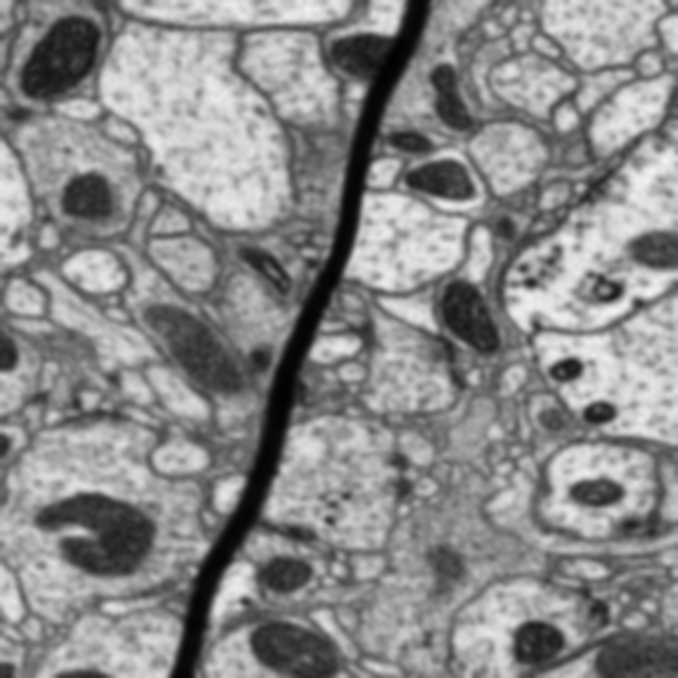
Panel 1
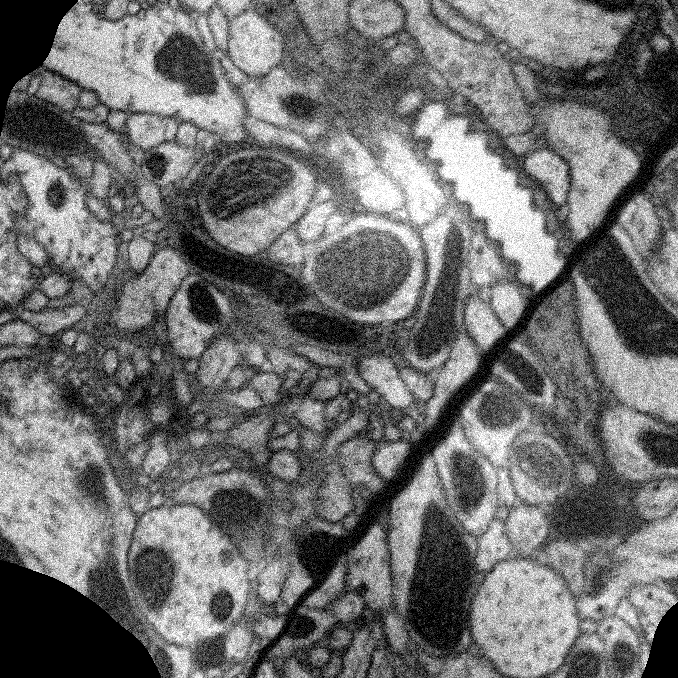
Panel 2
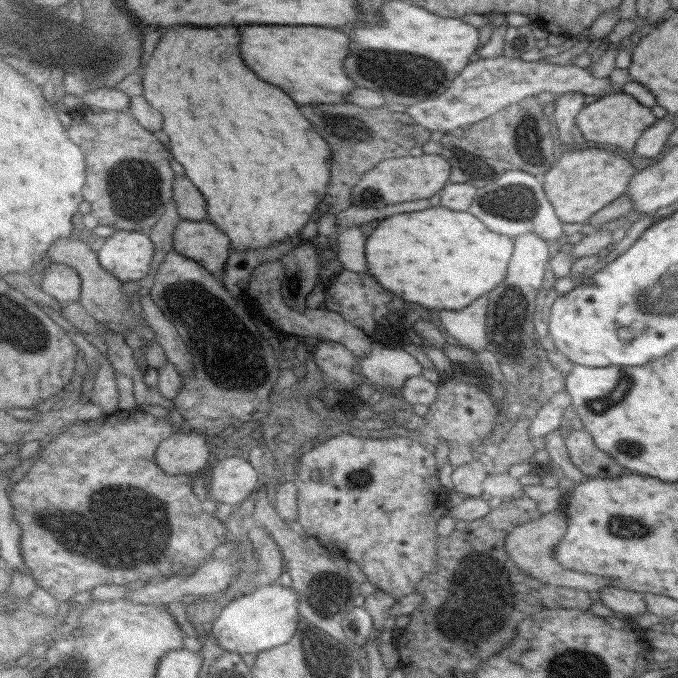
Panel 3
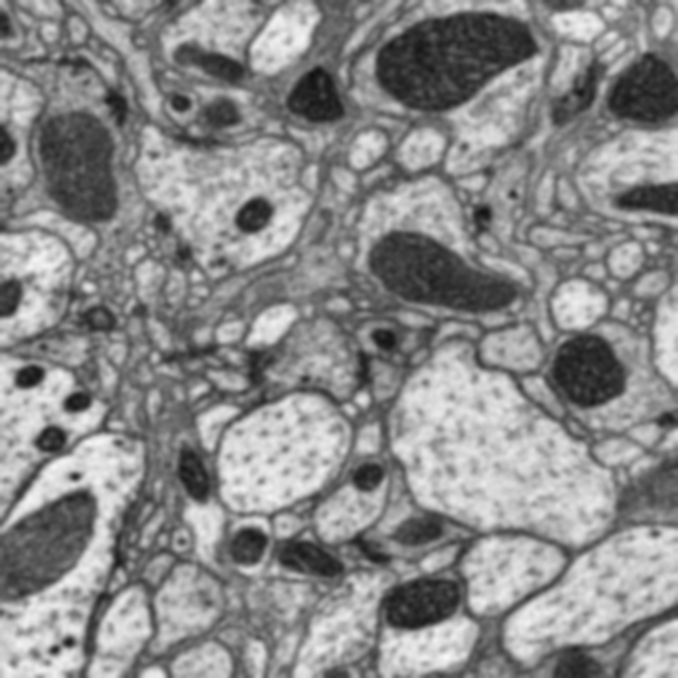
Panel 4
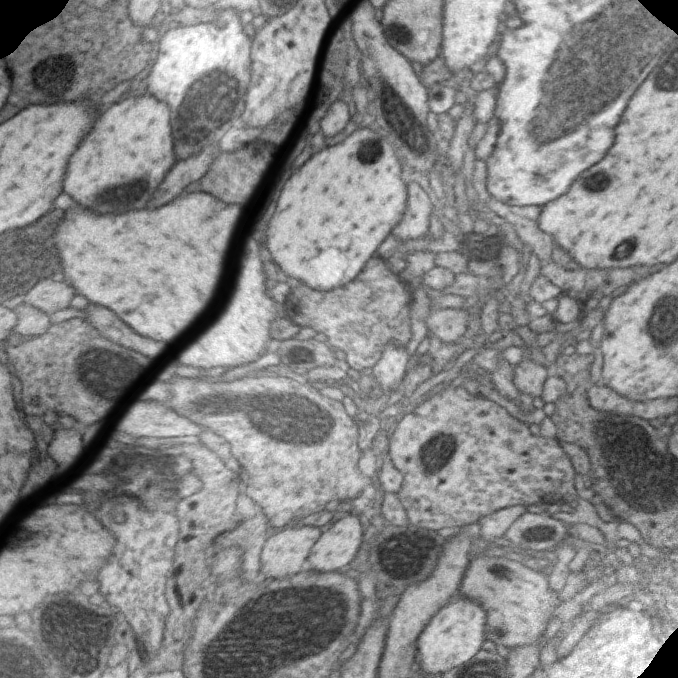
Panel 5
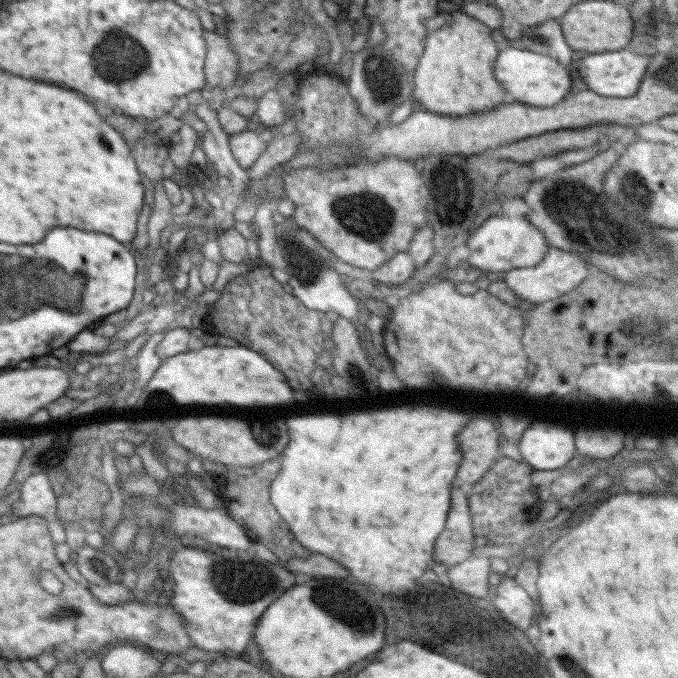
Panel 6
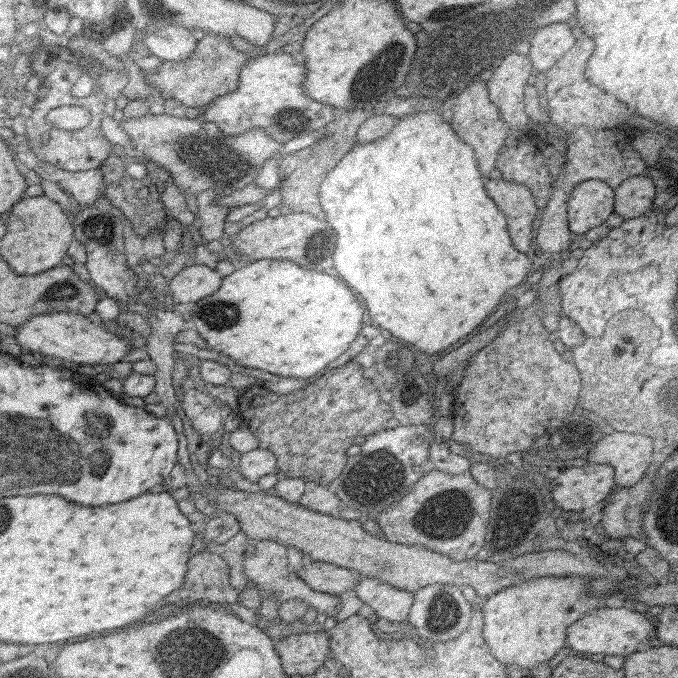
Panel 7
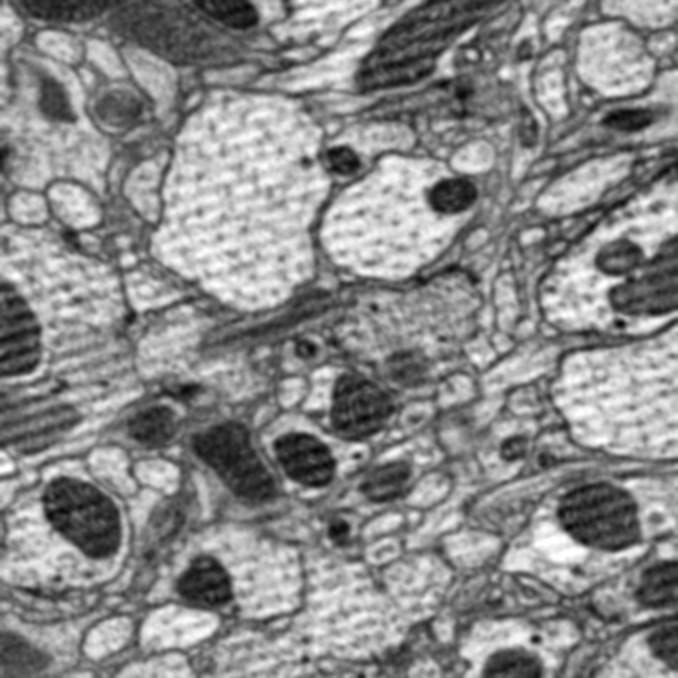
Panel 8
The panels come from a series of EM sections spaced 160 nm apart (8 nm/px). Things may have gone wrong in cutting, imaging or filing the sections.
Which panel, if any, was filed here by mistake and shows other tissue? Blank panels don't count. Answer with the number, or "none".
2

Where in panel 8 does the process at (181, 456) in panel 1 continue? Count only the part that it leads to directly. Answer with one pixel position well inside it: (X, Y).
(111, 464)

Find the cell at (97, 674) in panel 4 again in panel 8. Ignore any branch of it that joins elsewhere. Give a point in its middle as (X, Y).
(580, 187)

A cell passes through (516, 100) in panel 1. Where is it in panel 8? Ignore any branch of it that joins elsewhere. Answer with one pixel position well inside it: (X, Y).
(612, 60)

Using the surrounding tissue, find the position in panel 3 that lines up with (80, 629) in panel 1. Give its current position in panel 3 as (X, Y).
(78, 601)

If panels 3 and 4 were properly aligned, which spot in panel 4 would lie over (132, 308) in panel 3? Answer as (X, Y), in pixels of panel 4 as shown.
(541, 263)

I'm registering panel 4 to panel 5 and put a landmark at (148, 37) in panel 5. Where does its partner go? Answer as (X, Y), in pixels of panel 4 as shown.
(471, 673)

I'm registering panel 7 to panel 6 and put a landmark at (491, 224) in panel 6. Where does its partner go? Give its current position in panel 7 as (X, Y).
(561, 502)

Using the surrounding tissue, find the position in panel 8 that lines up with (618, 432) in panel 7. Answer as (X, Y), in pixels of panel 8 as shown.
(114, 431)

